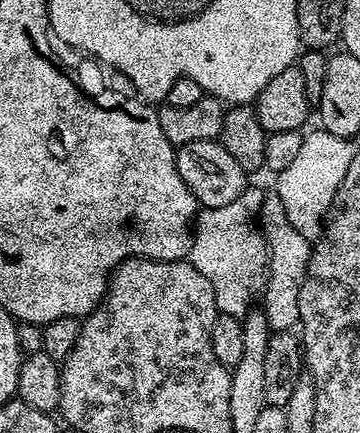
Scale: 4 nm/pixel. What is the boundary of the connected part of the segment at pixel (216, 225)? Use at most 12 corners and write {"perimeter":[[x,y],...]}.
{"perimeter":[[263,190],[202,208],[188,257],[242,318],[267,275]]}

